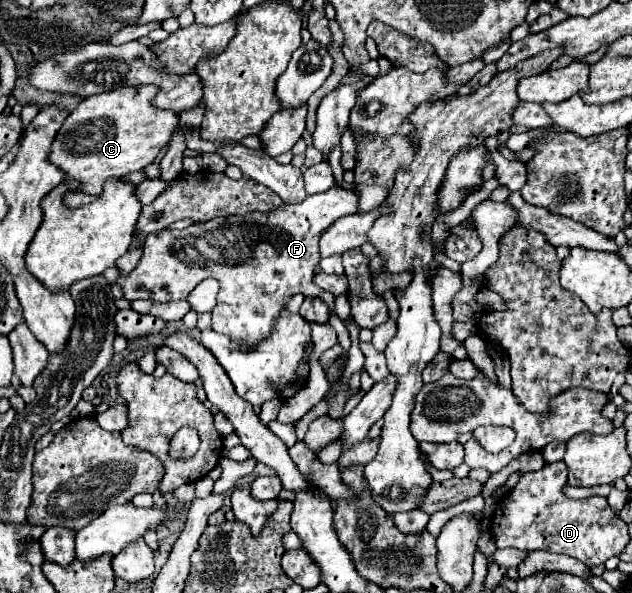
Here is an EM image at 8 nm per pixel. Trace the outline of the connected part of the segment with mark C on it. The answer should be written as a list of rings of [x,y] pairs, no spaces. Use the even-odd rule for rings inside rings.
[[[157,86],[115,88],[89,96],[63,122],[51,146],[51,162],[67,172],[69,180],[79,180],[83,194],[101,194],[103,184],[111,176],[127,176],[153,164],[163,146],[169,144],[179,114],[153,106]]]

